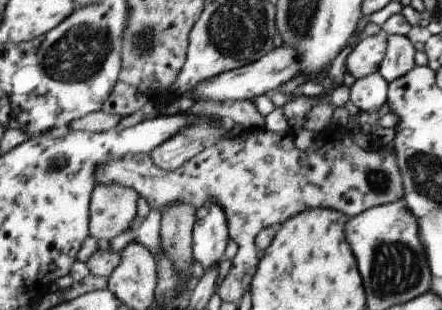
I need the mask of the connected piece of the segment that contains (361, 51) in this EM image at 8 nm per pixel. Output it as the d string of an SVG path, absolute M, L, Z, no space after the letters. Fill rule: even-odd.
M383 31L360 40L346 58L346 71L355 79L378 73L385 61L388 45L388 35Z

